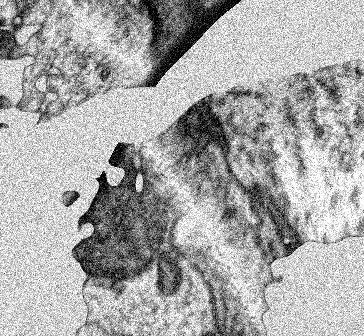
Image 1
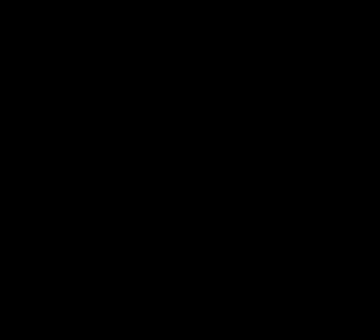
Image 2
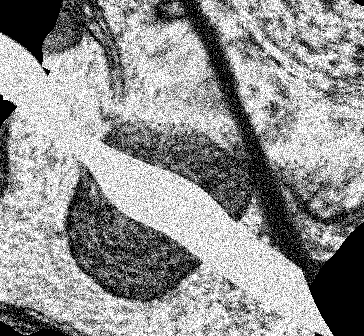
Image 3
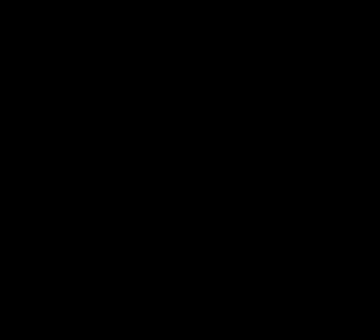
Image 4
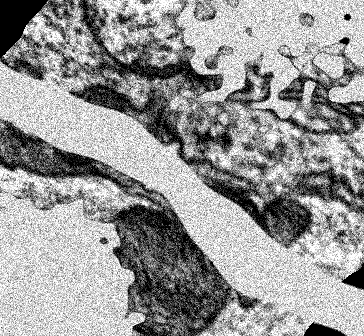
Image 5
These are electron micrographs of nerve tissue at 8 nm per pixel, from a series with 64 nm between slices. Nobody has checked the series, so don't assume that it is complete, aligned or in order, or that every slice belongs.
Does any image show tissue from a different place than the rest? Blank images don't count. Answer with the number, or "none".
none

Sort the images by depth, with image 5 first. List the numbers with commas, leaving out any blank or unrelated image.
5, 3, 1

